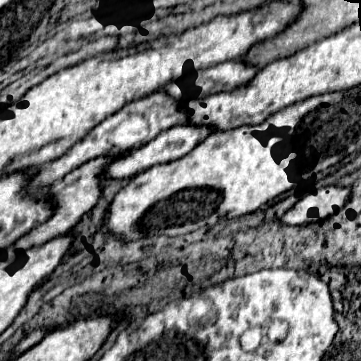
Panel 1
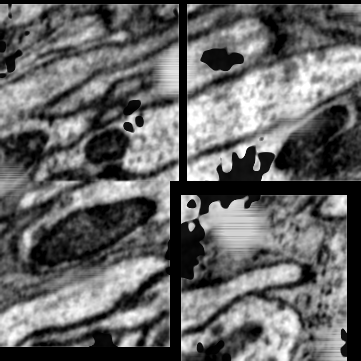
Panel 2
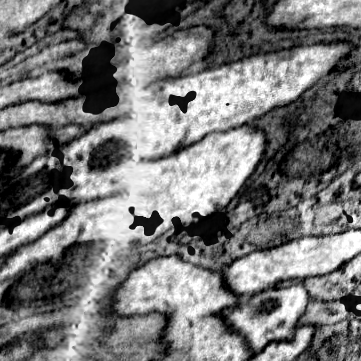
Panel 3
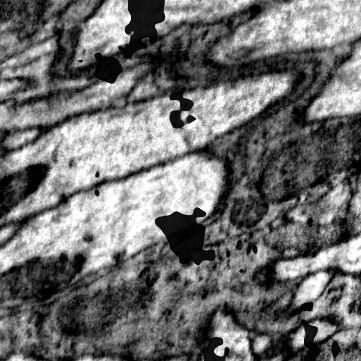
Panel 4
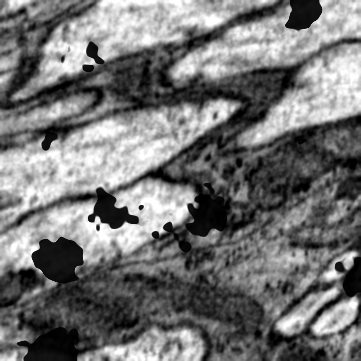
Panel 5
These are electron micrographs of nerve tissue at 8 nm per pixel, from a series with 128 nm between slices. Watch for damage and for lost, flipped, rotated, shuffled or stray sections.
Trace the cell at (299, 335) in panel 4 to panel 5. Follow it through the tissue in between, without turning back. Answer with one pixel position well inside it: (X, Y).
(345, 312)

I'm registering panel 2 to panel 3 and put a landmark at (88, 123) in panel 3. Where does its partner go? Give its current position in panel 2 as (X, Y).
(87, 118)

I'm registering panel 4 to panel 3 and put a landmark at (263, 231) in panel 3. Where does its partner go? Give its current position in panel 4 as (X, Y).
(262, 240)

